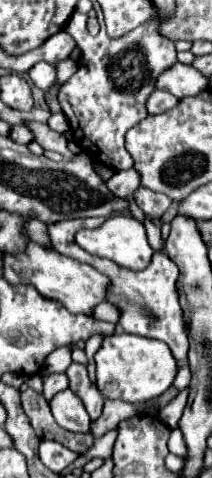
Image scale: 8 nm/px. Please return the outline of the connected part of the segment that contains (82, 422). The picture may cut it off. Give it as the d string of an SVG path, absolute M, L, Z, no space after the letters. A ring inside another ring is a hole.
M70 389L58 393L50 401L50 407L52 407L52 415L60 427L74 431L74 433L90 431L90 417L84 409L84 403L80 403L80 399Z

